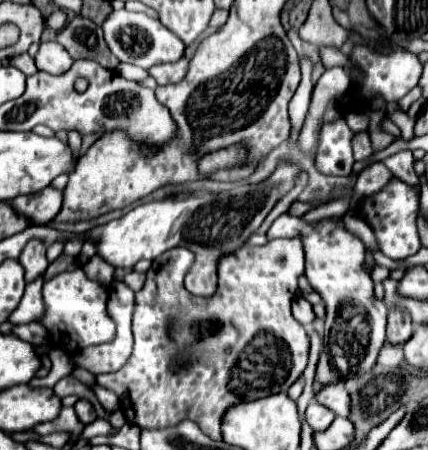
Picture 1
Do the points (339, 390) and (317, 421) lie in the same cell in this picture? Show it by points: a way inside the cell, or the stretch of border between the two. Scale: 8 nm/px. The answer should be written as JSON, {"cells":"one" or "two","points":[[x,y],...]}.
{"cells":"two","points":[[314,400],[317,400],[321,405],[324,405],[325,407],[327,407],[327,409],[330,409],[333,413],[335,413],[336,416]]}

